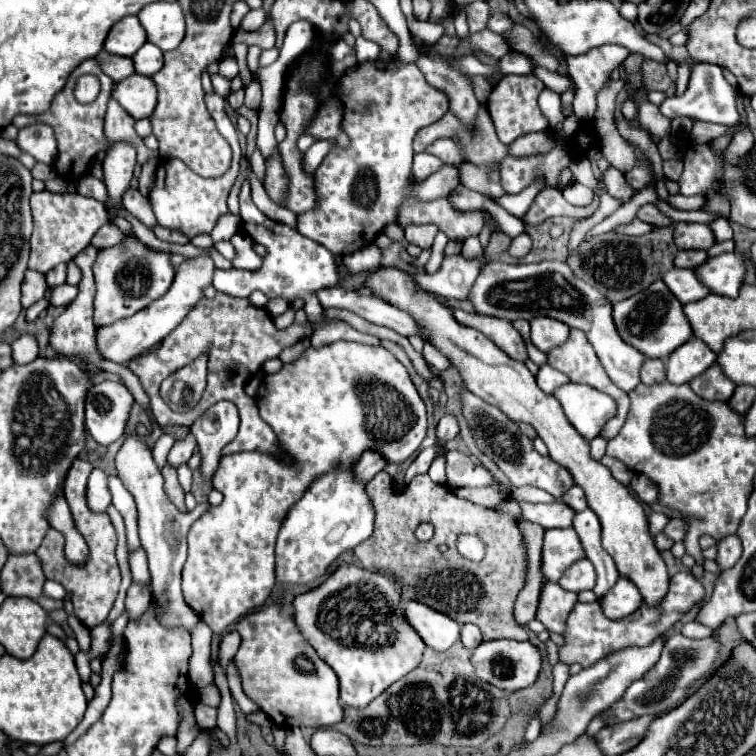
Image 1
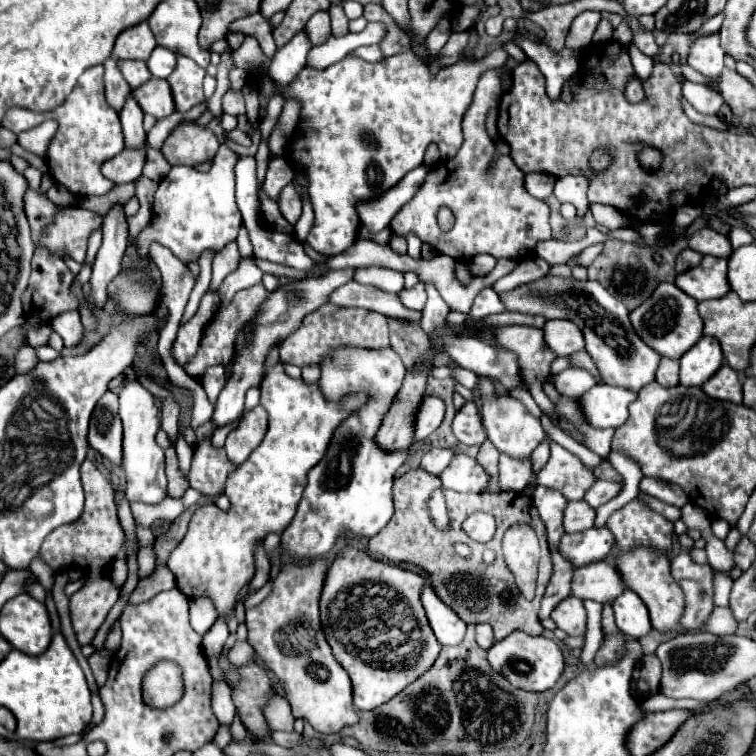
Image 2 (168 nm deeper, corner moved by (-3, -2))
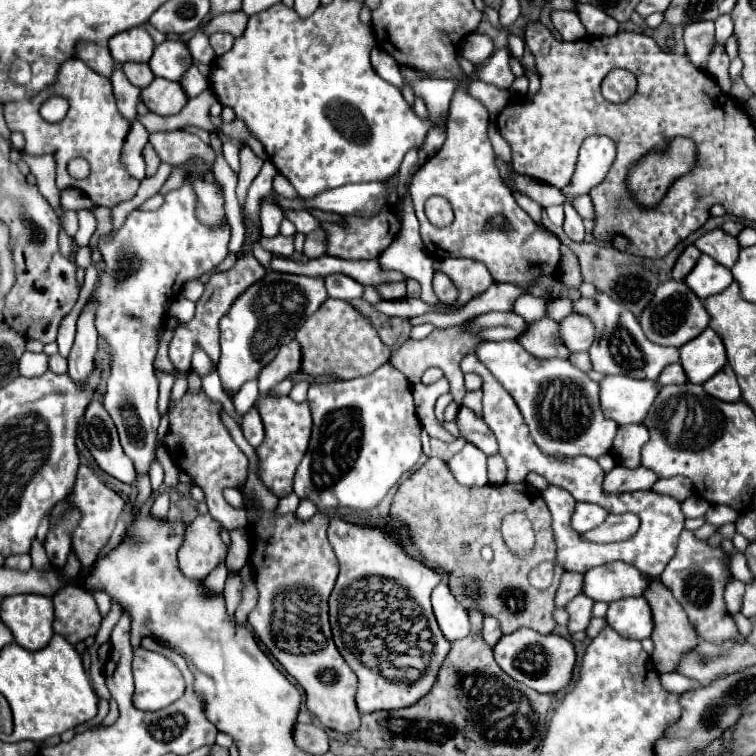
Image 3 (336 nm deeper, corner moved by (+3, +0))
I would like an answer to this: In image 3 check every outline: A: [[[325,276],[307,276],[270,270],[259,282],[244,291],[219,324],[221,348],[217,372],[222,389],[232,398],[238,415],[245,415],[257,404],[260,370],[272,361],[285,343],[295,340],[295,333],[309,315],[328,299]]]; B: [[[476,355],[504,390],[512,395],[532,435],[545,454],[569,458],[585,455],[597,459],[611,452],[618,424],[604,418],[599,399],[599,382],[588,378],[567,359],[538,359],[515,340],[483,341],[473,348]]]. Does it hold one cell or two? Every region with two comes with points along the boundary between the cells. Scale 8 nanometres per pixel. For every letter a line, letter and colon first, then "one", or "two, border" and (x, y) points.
A: two, border (256, 380), (248, 380), (231, 396)
B: one

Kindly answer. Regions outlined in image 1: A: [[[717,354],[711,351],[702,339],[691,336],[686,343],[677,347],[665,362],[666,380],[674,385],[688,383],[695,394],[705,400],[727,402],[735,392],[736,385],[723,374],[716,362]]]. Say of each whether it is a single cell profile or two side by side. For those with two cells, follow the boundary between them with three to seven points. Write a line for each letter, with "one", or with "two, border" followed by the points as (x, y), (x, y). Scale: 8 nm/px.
A: two, border (716, 362), (695, 376), (689, 383)

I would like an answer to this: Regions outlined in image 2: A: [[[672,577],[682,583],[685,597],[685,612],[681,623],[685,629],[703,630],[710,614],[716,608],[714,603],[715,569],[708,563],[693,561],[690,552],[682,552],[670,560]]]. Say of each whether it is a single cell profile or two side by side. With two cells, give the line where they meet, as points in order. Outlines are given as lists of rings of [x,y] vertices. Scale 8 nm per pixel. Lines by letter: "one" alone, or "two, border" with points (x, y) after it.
A: one

